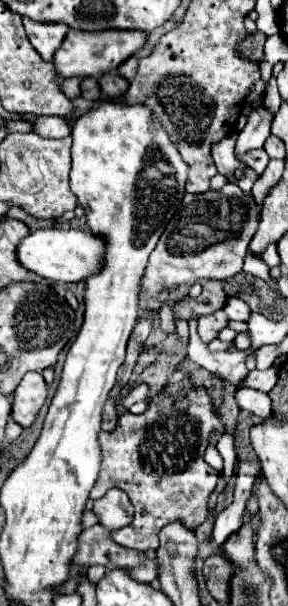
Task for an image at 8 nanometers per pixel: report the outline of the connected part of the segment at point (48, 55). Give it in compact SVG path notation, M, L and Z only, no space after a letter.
M23 18L23 26L27 30L29 42L33 44L33 48L41 54L43 60L51 62L55 52L59 50L59 46L63 44L69 28L65 24L39 24L33 20Z

